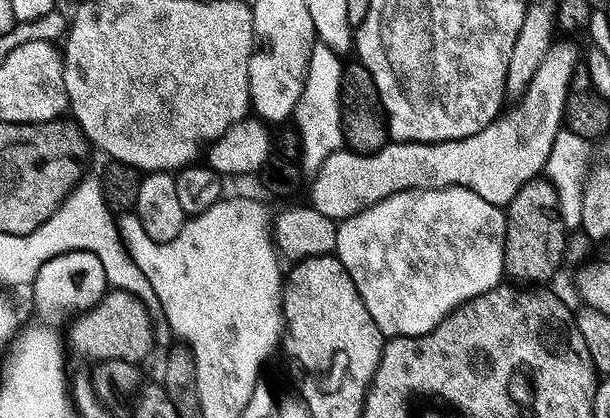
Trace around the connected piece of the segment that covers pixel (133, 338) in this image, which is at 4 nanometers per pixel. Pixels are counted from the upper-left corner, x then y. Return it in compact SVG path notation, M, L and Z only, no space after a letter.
M111 290L86 312L74 317L69 348L90 362L107 359L124 359L130 364L139 364L151 352L151 320L143 309L138 295L122 290Z

